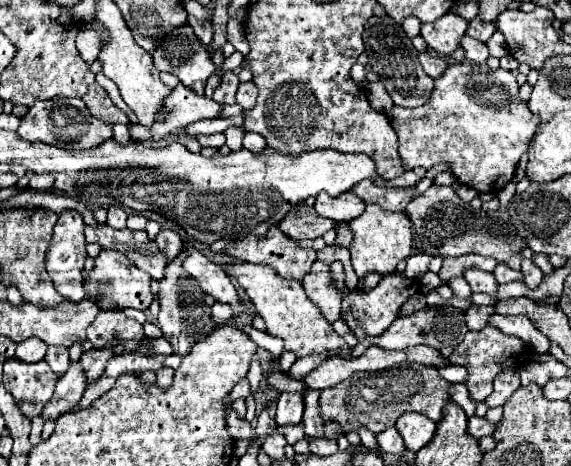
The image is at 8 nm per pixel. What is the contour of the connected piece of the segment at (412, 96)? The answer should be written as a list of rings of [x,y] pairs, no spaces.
[[[370,17],[364,29],[364,47],[368,53],[368,65],[374,73],[378,73],[386,91],[390,93],[394,105],[400,107],[418,107],[424,105],[432,93],[434,79],[428,77],[418,61],[418,53],[412,41],[406,37],[400,23],[392,21],[392,17]]]

